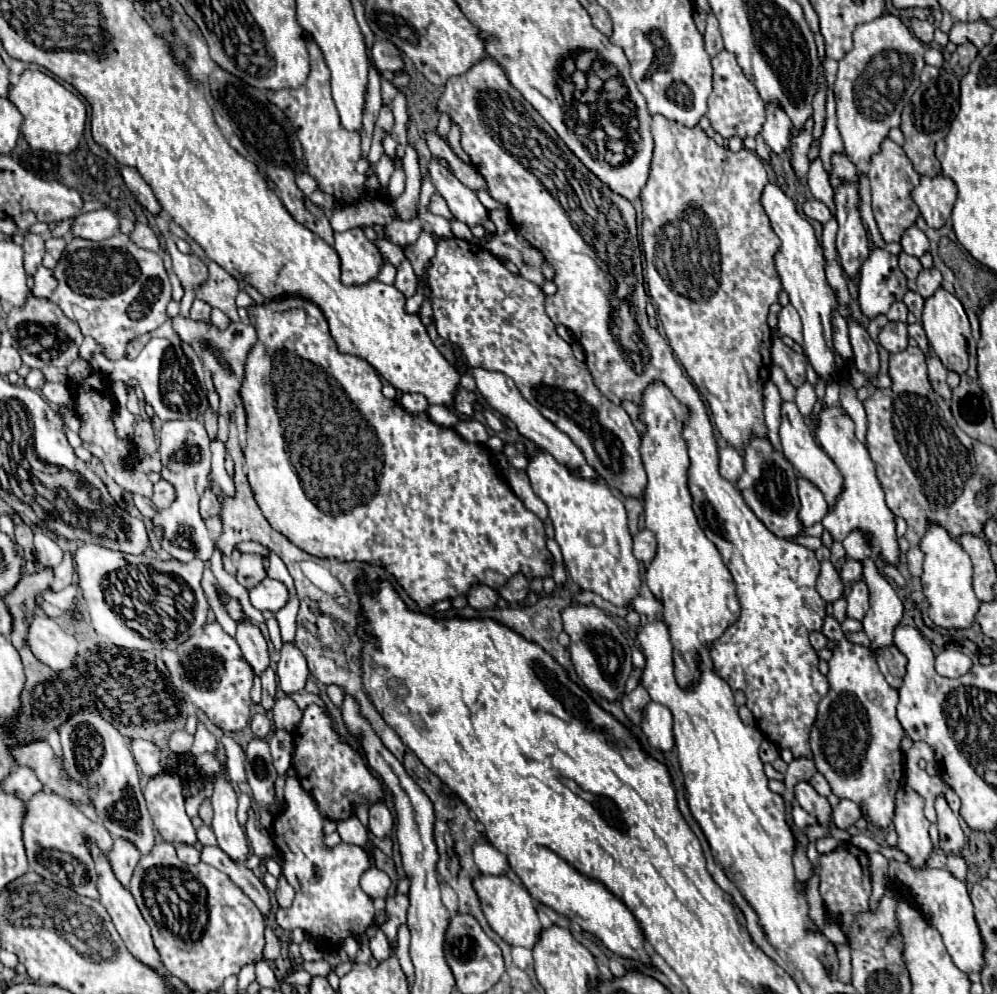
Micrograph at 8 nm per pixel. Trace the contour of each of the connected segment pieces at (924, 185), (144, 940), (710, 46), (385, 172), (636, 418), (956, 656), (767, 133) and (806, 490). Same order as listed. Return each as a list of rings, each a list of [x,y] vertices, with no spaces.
[[[921,177],[921,183],[913,189],[913,201],[917,203],[921,217],[933,229],[943,227],[957,199],[957,187],[951,179],[937,177]]]
[[[89,843],[89,847],[91,847],[91,853],[95,855],[95,865],[97,865],[97,871],[99,871],[99,895],[101,895],[101,903],[103,903],[103,907],[109,911],[109,915],[111,915],[111,919],[113,919],[113,923],[115,923],[117,933],[121,935],[121,939],[125,941],[129,953],[131,953],[135,959],[139,959],[143,965],[151,967],[151,969],[157,971],[159,975],[165,975],[165,967],[163,967],[161,955],[159,955],[159,951],[157,951],[157,947],[155,947],[155,943],[153,943],[151,929],[147,927],[147,921],[143,919],[143,915],[141,915],[141,911],[139,911],[139,907],[137,907],[133,895],[131,895],[125,887],[121,887],[121,883],[115,879],[115,875],[113,875],[113,871],[111,871],[111,865],[107,863],[107,857],[103,857],[103,853],[101,853],[95,845]]]
[[[713,13],[707,15],[707,29],[705,29],[705,49],[711,57],[715,57],[719,51],[723,51],[723,37],[719,31],[719,21]]]
[[[383,155],[383,157],[379,159],[379,163],[377,163],[377,169],[375,169],[377,175],[379,175],[379,181],[383,183],[383,187],[385,187],[385,183],[389,183],[389,177],[391,177],[393,169],[395,169],[395,167],[391,165],[391,159]]]
[[[623,401],[621,405],[623,405],[623,409],[627,411],[627,415],[631,417],[631,421],[633,421],[633,425],[635,425],[635,429],[643,435],[643,433],[645,433],[645,429],[647,429],[647,425],[643,423],[643,419],[641,419],[641,415],[639,415],[639,407],[637,407],[637,405],[633,405],[633,403],[629,403],[629,401]]]
[[[943,651],[935,659],[935,669],[943,677],[961,677],[971,669],[971,659],[961,651]]]
[[[767,103],[765,111],[767,111],[767,119],[763,123],[761,135],[765,137],[765,143],[775,153],[783,153],[789,147],[793,123],[791,123],[789,115],[785,113],[785,109],[779,103]]]
[[[799,477],[799,499],[801,499],[799,519],[803,519],[805,527],[811,527],[813,523],[821,521],[823,515],[827,515],[829,511],[829,503],[823,497],[823,493],[805,477]]]

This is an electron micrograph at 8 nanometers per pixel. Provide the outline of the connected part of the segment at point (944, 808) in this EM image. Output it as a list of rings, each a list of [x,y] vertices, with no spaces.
[[[943,795],[935,799],[935,811],[937,811],[937,823],[939,823],[939,847],[945,853],[959,853],[965,845],[965,835],[959,827],[959,819],[949,809]]]

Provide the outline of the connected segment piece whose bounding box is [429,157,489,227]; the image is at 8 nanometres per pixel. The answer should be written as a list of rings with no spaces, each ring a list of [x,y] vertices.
[[[435,157],[429,163],[429,173],[431,173],[433,185],[437,187],[437,193],[443,195],[451,213],[459,221],[463,221],[469,227],[475,227],[489,219],[487,209],[479,203],[477,195],[471,189],[467,189],[455,175],[451,175],[445,167],[441,167]]]

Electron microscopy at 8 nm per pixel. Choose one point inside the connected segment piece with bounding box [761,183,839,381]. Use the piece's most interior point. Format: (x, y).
(799, 261)

